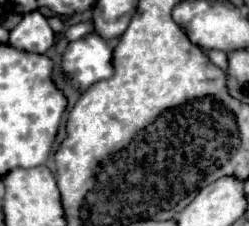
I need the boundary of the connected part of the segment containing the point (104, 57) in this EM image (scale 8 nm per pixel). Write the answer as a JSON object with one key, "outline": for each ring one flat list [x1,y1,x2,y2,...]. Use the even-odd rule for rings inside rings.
{"outline":[[91,32,67,46,61,58,61,70,65,80,83,92,93,82,113,76,111,48,101,36]]}

